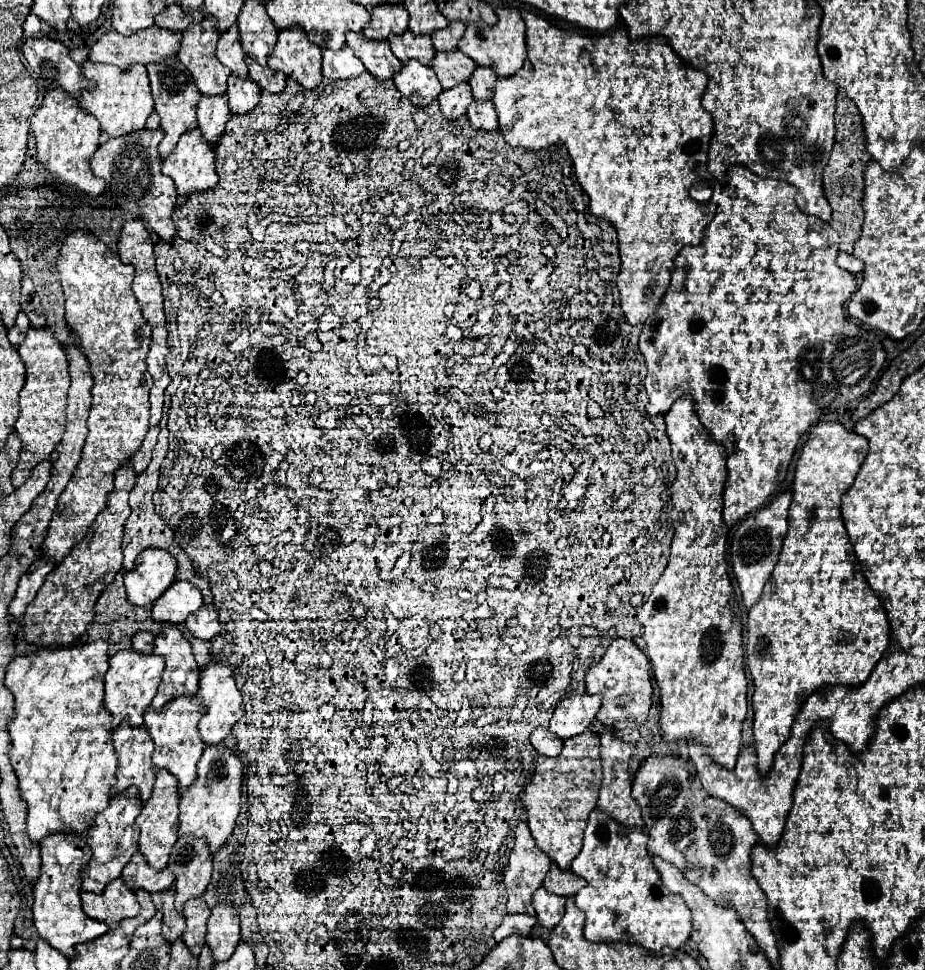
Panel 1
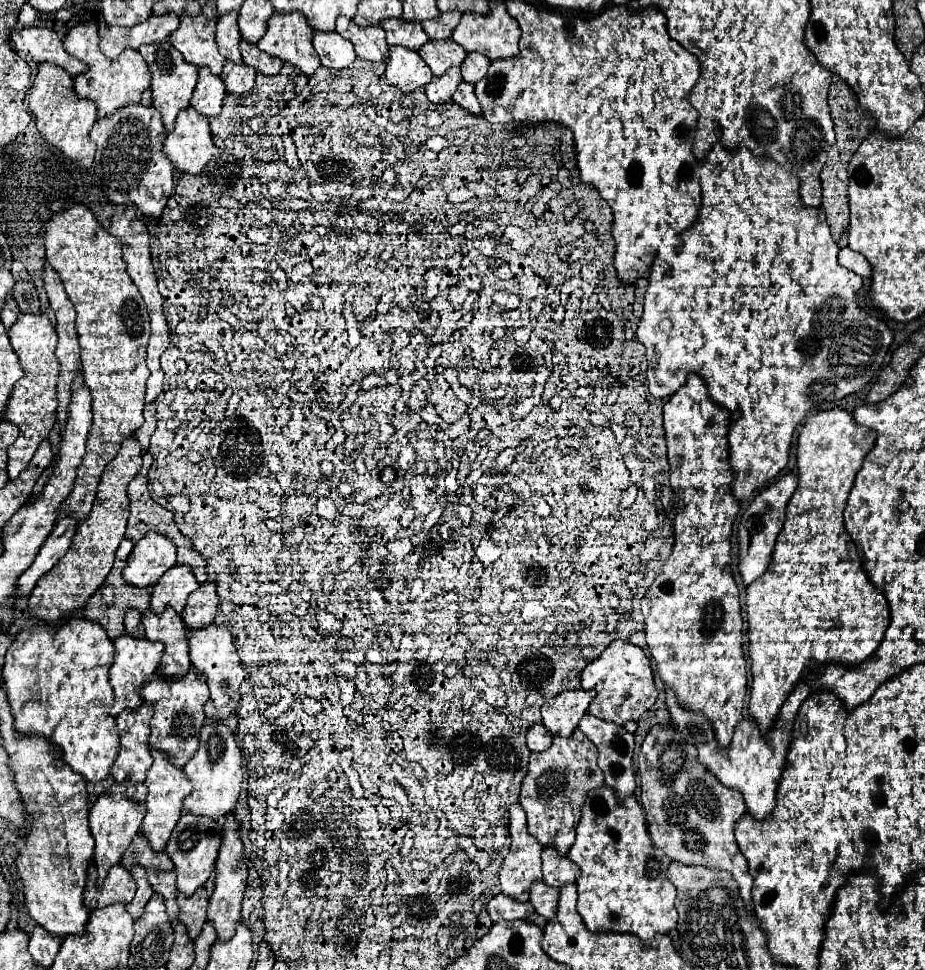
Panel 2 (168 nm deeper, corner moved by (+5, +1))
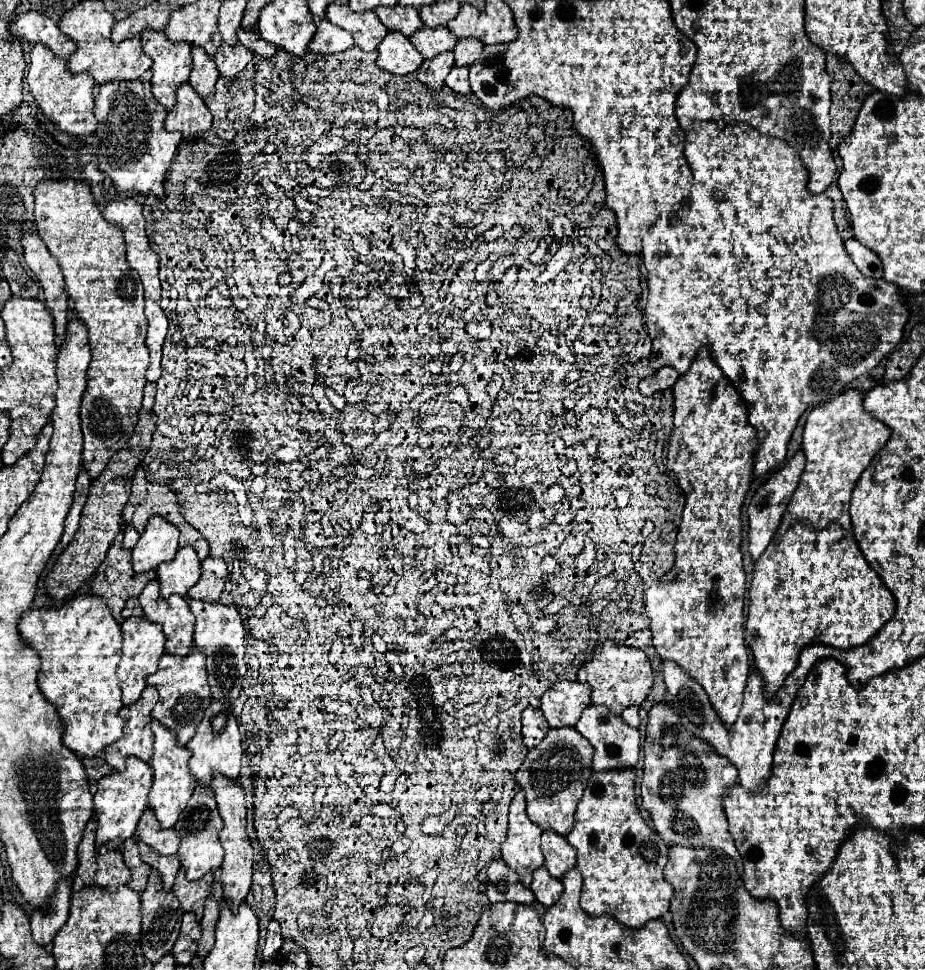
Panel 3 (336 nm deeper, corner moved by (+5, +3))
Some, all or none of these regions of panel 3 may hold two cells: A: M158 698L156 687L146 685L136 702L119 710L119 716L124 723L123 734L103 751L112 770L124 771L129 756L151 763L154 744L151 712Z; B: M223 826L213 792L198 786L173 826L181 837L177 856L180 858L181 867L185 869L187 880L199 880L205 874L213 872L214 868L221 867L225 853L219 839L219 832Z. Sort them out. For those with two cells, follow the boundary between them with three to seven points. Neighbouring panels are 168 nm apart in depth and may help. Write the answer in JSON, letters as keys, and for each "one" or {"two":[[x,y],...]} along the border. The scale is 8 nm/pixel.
{"A":"one","B":"one"}

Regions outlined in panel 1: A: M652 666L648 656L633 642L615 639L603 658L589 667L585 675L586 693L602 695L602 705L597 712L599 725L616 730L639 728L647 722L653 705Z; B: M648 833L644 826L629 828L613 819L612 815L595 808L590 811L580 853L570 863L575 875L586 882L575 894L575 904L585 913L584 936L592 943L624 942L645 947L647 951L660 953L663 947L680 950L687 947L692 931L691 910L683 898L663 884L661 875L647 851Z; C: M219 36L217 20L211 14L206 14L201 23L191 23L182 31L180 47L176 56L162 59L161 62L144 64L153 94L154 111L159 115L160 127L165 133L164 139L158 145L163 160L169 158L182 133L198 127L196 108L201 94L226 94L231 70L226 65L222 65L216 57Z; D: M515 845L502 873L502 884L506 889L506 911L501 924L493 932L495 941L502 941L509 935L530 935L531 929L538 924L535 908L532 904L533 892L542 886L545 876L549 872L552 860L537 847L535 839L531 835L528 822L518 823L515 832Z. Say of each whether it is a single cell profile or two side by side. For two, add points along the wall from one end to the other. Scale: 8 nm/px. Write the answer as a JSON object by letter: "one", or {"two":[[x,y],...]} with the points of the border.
{"A":"one","B":"one","C":{"two":[[176,55],[178,60],[189,71],[201,93]]},"D":{"two":[[507,913],[525,913],[535,916]]}}

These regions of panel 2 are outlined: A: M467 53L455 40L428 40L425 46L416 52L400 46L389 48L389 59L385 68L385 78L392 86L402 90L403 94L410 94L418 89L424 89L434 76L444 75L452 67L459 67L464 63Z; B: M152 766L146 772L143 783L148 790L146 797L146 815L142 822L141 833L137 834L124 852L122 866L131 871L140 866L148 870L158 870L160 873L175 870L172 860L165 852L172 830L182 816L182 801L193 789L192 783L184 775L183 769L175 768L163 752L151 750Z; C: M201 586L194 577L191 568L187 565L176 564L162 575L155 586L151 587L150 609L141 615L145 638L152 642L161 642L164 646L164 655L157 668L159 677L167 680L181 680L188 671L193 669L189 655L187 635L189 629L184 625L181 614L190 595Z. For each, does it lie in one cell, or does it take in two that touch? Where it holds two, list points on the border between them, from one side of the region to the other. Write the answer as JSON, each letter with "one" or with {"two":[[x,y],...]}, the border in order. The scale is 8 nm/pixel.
{"A":{"two":[[418,52],[418,55],[434,75]]},"B":{"two":[[141,832],[152,849],[164,851]]},"C":{"two":[[149,611],[160,613],[168,607],[173,608],[180,614]]}}

